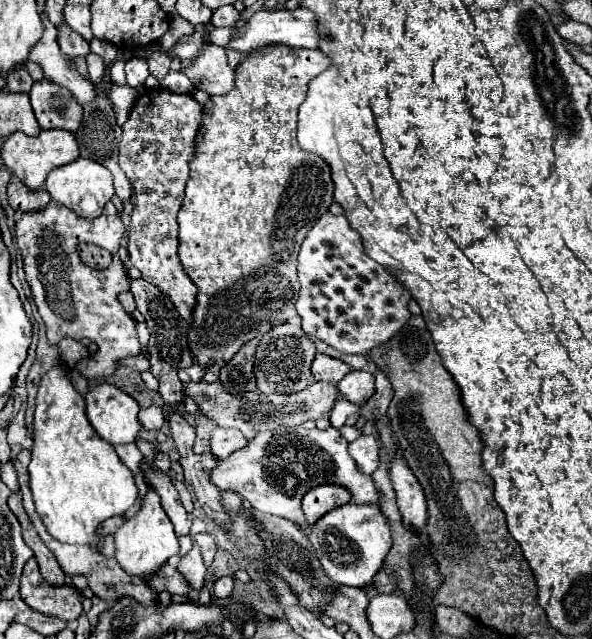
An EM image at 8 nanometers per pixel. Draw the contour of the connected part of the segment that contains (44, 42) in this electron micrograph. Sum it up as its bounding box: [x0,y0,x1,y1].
[29,17,95,103]

